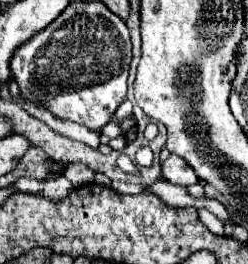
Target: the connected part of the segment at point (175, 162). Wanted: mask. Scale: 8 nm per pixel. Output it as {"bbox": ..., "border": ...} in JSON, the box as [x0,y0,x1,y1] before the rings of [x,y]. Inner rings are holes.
{"bbox":[163,155,199,187],"border":[[[169,155],[163,163],[163,177],[175,185],[183,185],[183,187],[189,187],[193,183],[199,183],[195,171],[187,165],[185,159],[177,157],[177,155]]]}

